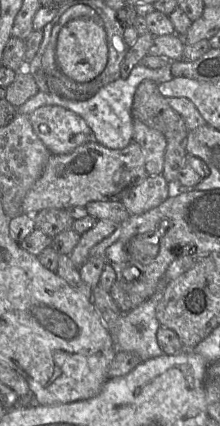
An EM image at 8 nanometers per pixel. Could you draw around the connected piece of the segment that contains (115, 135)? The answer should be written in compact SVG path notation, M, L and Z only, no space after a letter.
M142 64L136 65L128 78L119 78L102 87L93 97L85 101L73 101L66 99L66 103L60 104L66 109L81 116L93 132L93 139L111 149L122 149L133 141L134 119L132 117L132 104L138 85L146 79L153 80L157 84L170 81L172 78L170 64L158 69L151 69Z

